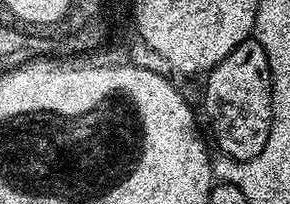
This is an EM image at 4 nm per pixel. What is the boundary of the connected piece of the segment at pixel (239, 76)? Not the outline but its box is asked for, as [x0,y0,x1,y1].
[204,40,272,161]

